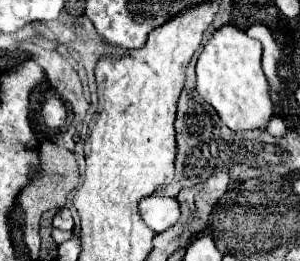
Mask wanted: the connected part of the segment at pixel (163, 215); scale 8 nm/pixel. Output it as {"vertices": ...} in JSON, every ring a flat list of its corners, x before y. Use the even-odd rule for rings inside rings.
{"vertices":[[151,195,149,199,143,199,139,203,139,213,143,221,155,231,161,233,169,227,173,227,179,221,179,201,175,197,157,197]]}

